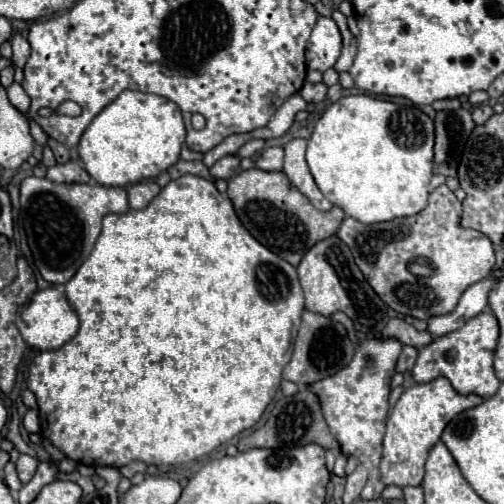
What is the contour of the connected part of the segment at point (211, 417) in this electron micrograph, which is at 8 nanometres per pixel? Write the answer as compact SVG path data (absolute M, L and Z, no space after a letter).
M184 175L170 181L148 207L142 211L128 211L122 215L106 215L102 233L76 275L64 285L66 297L80 319L80 331L72 341L56 351L40 351L30 365L28 389L36 395L42 435L58 447L68 459L84 465L110 465L122 467L132 461L146 465L175 466L208 455L224 441L232 439L244 429L250 429L264 413L272 397L276 395L282 379L282 369L288 363L292 325L304 311L304 295L298 283L296 267L274 255L260 245L240 223L230 199L222 195L212 181L198 175Z

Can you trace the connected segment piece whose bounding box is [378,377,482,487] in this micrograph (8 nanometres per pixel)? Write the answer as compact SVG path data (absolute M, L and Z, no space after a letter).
M438 377L430 383L406 389L386 421L382 461L378 467L380 481L384 485L396 485L396 487L408 487L408 485L418 487L424 477L424 461L428 457L428 451L434 447L436 441L440 441L440 435L448 425L448 421L456 417L456 413L476 407L478 403L482 403L482 397L456 393L446 377Z

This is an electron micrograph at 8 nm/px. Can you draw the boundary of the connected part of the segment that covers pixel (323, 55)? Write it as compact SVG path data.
M320 17L308 39L306 67L324 73L338 61L340 49L342 49L342 37L334 19Z

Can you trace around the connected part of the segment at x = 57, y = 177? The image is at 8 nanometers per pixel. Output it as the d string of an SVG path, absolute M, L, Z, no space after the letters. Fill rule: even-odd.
M68 161L62 165L50 167L46 173L46 179L54 181L54 183L90 183L90 175L76 161Z

